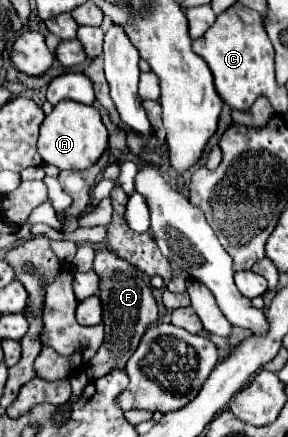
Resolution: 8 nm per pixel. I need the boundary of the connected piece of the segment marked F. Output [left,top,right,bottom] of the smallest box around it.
[87,247,157,379]

